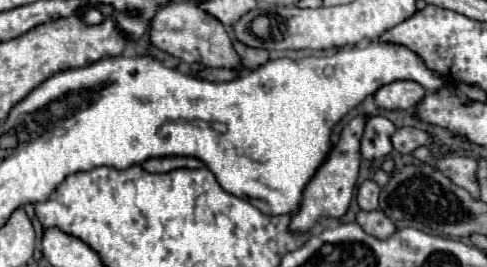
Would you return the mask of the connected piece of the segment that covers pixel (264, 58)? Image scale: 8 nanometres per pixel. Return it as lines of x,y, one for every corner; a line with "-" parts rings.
234,42
234,48
242,60
242,66
246,66
246,70
256,70
260,66
264,66
270,60
270,52
268,50
254,50
248,46
242,46
240,42

